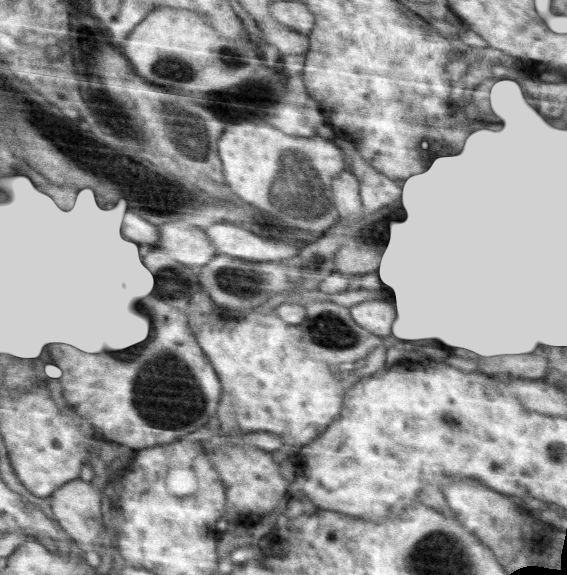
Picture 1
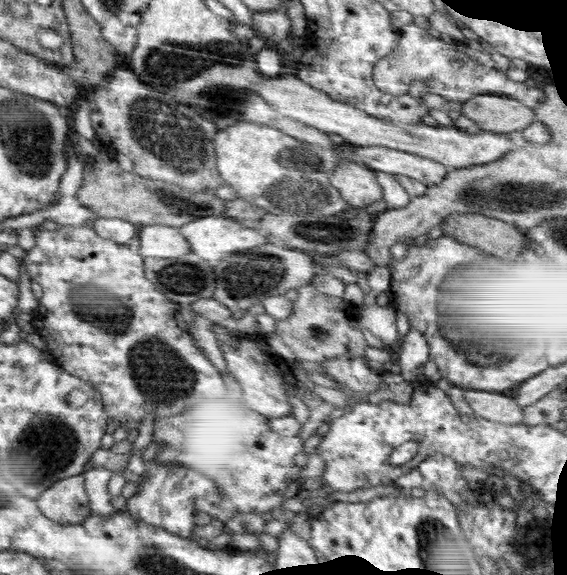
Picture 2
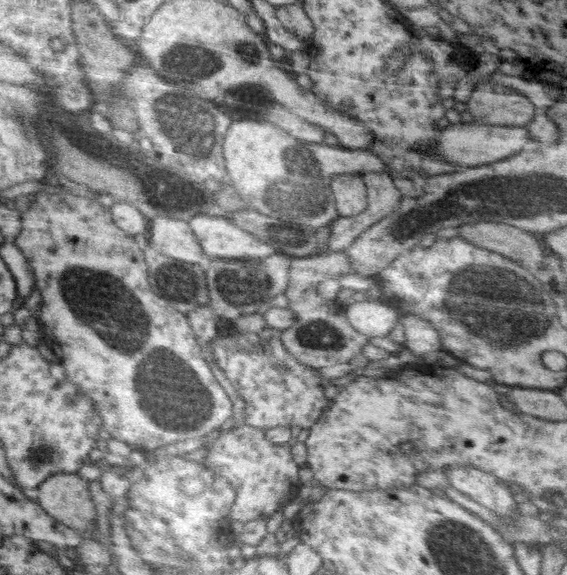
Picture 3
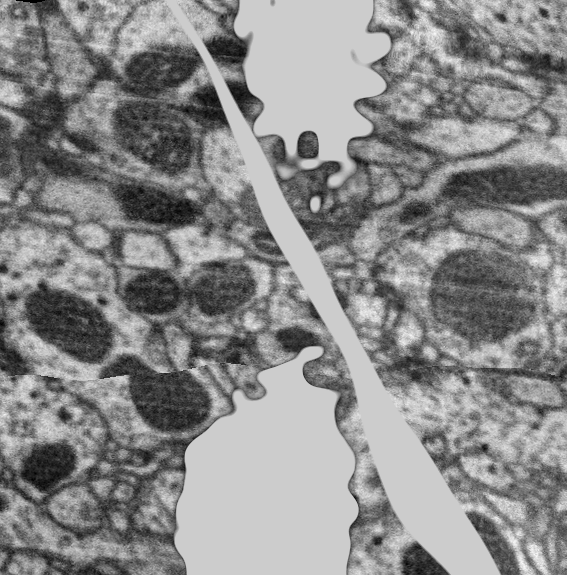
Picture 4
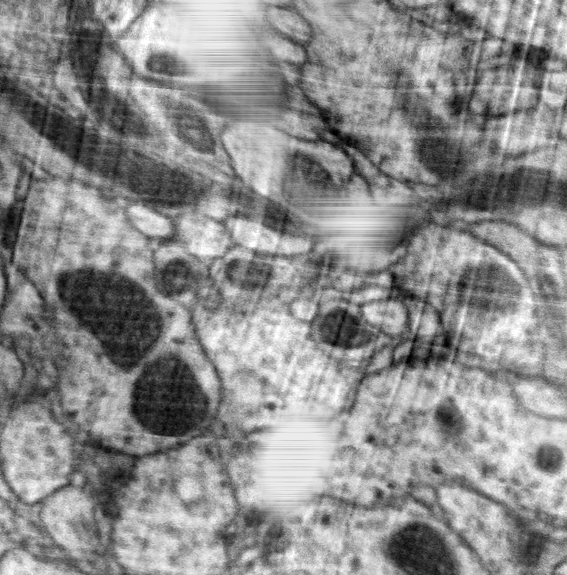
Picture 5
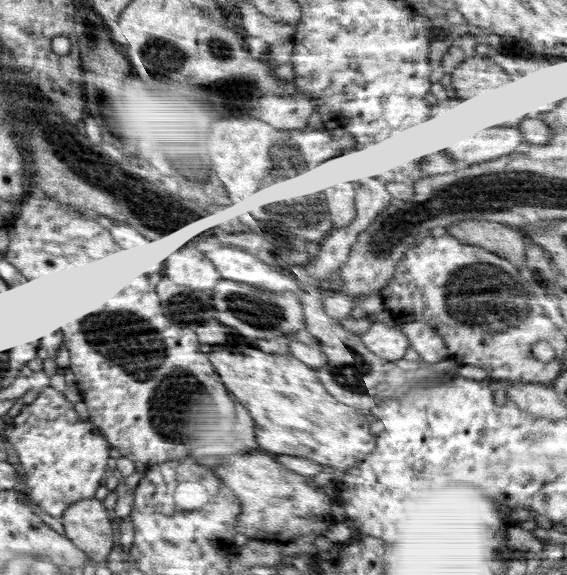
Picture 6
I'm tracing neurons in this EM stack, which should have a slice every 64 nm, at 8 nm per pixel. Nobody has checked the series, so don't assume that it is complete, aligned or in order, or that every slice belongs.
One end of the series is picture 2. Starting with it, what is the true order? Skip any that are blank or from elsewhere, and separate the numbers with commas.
2, 4, 3, 6, 1, 5

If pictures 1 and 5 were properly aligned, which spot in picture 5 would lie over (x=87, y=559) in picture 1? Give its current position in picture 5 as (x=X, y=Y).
(x=77, y=565)

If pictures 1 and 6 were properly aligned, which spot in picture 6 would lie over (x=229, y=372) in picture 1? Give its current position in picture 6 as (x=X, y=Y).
(x=242, y=393)

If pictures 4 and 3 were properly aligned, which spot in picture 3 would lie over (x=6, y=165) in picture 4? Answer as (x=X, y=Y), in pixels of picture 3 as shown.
(x=41, y=145)

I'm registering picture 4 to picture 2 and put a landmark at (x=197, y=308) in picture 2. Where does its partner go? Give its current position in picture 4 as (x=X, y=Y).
(x=176, y=329)

